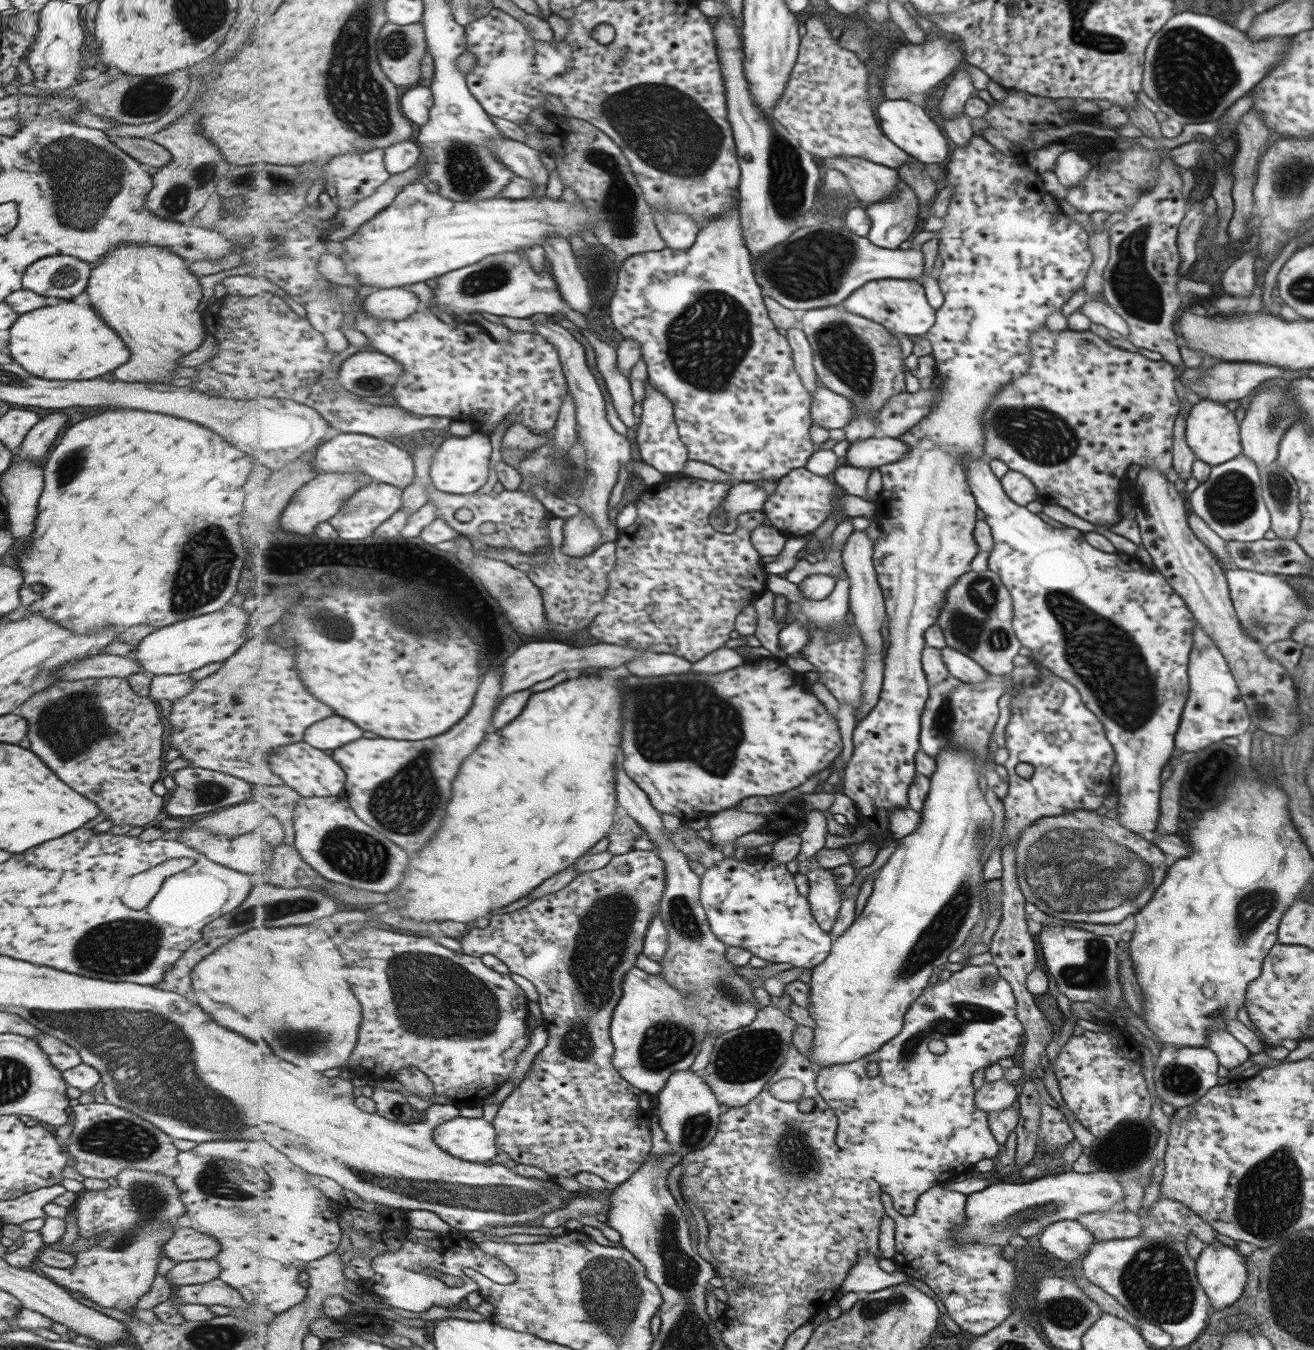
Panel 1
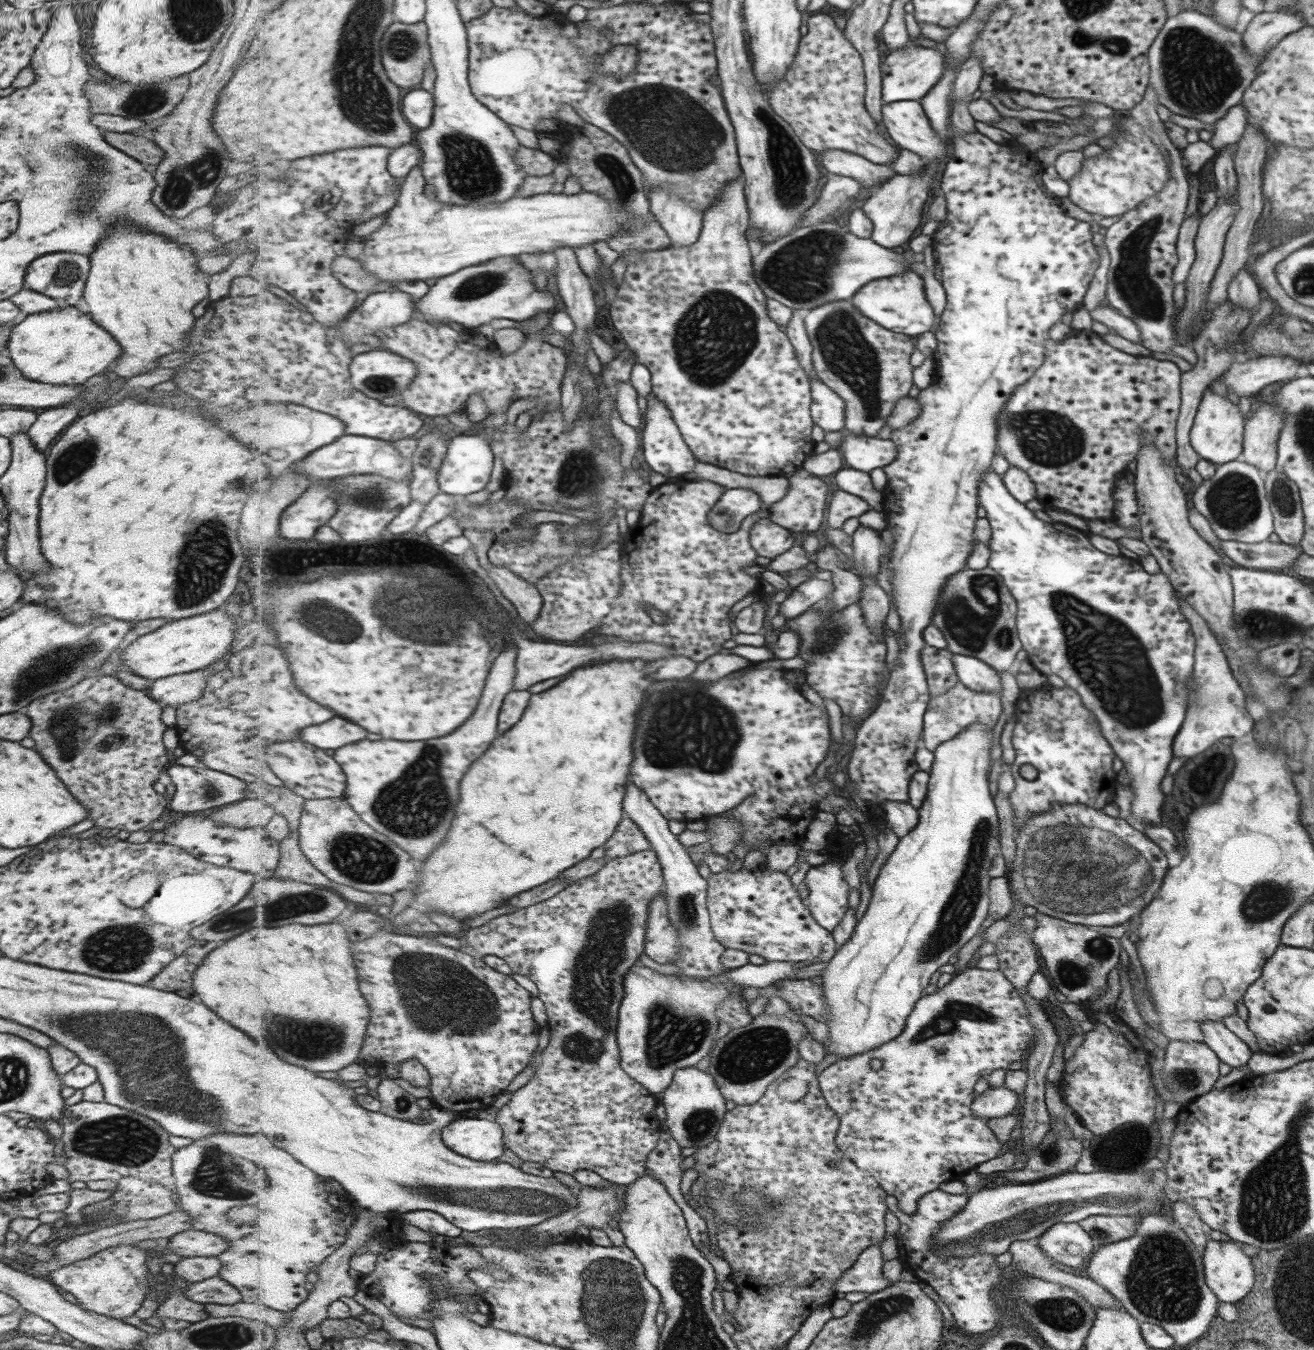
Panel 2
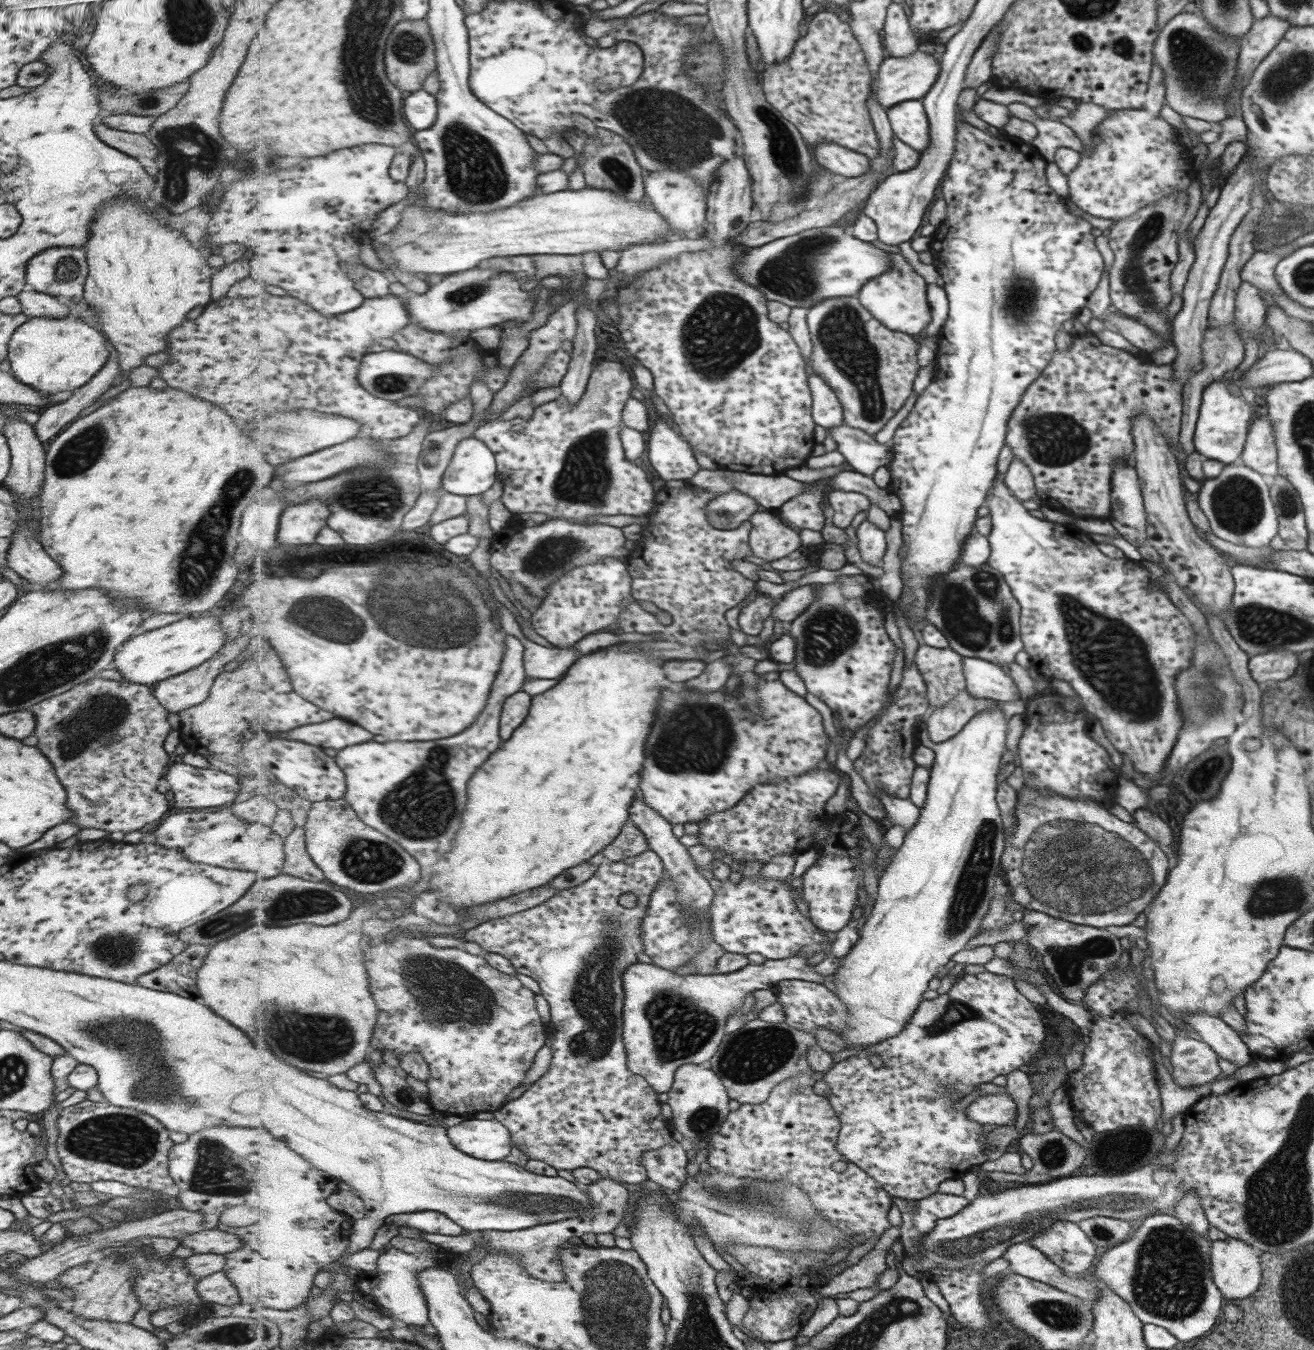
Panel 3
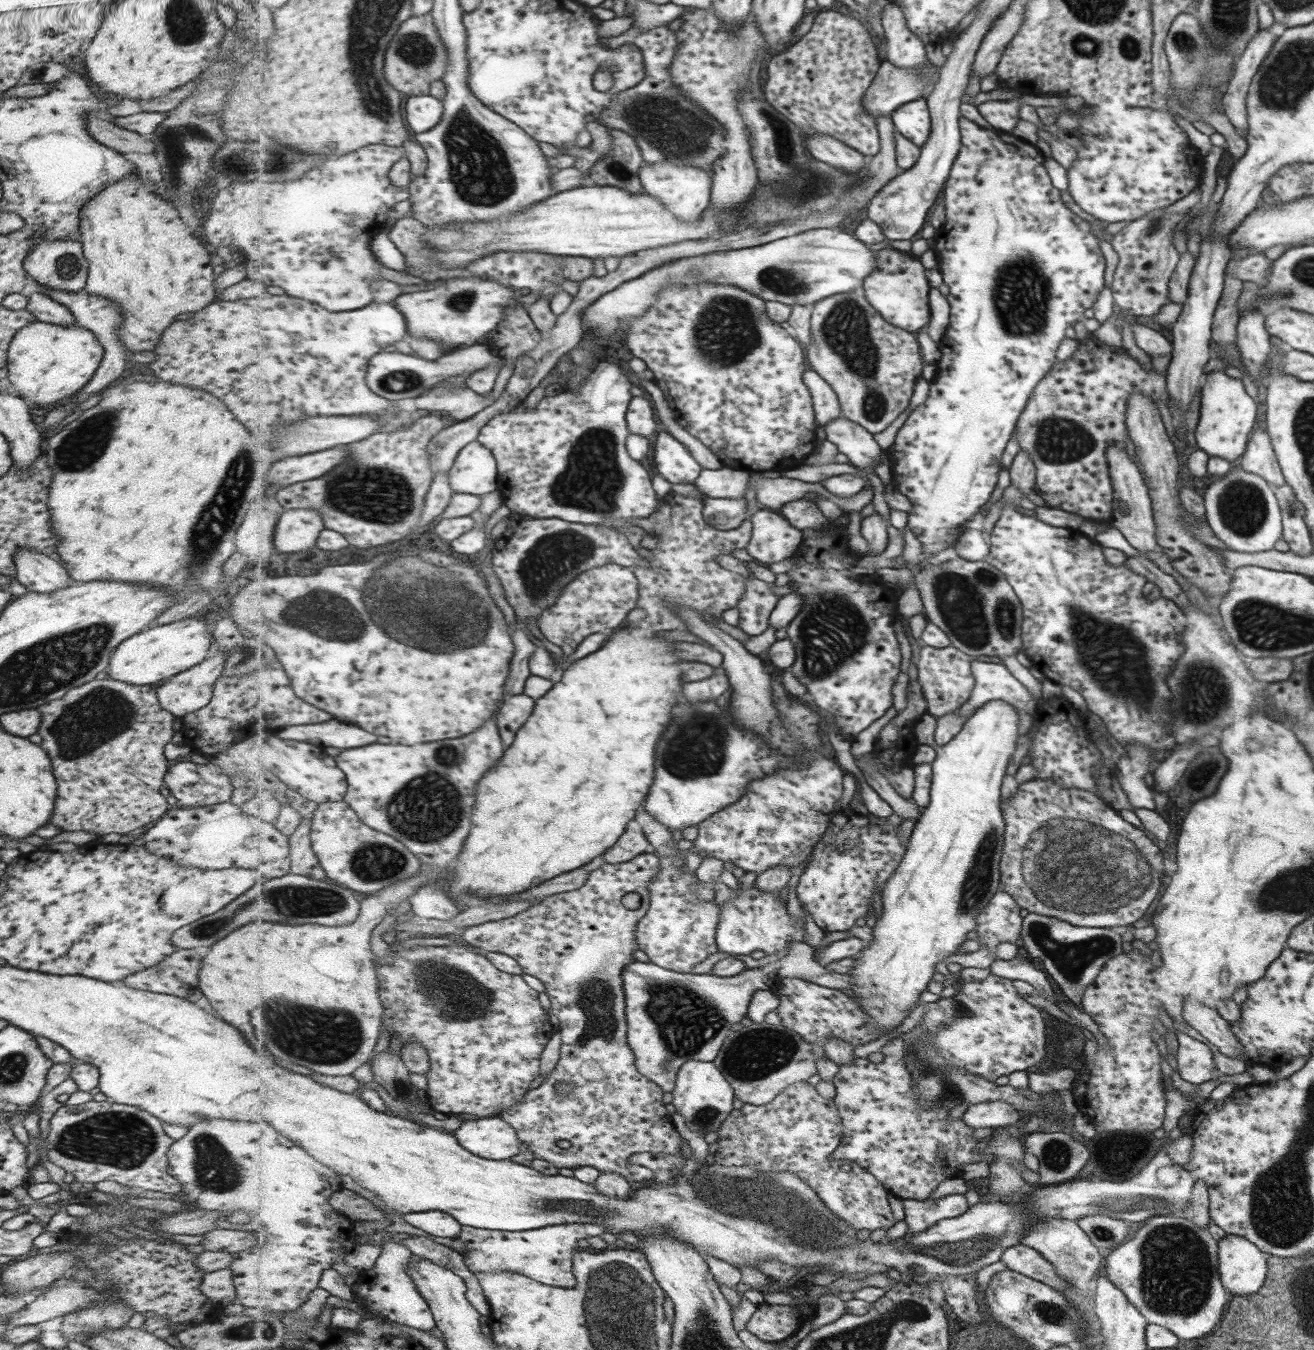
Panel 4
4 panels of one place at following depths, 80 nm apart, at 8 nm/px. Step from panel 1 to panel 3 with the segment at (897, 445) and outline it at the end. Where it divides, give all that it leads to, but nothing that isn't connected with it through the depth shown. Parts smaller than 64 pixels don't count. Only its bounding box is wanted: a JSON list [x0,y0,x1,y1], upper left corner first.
[829,423,895,477]

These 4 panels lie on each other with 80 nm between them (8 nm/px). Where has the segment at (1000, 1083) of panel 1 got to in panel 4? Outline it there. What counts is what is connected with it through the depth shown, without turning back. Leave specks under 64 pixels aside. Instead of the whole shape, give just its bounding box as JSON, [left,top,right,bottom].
[960,1100,1022,1129]

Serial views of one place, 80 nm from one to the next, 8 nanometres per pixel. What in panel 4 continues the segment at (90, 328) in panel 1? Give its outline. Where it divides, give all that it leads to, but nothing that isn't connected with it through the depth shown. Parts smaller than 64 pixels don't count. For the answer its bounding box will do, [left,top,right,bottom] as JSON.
[5,321,103,408]

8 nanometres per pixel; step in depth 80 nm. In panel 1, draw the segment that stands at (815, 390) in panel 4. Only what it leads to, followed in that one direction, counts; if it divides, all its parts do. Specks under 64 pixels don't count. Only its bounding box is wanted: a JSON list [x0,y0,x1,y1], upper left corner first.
[812,385,856,430]

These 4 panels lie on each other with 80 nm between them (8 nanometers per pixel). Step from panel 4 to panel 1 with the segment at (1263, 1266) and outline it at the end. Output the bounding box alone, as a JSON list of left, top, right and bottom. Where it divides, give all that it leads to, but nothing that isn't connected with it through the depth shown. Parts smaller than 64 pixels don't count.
[1195,1241,1247,1310]

